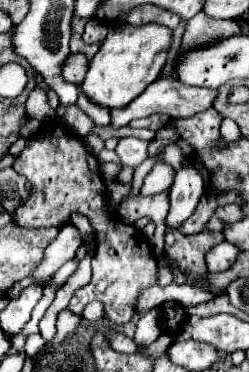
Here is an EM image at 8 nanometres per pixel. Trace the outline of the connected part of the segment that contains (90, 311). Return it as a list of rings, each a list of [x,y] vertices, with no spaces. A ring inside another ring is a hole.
[[[98,301],[90,303],[84,311],[82,311],[82,317],[86,317],[90,323],[96,323],[96,321],[102,321],[102,305]]]

